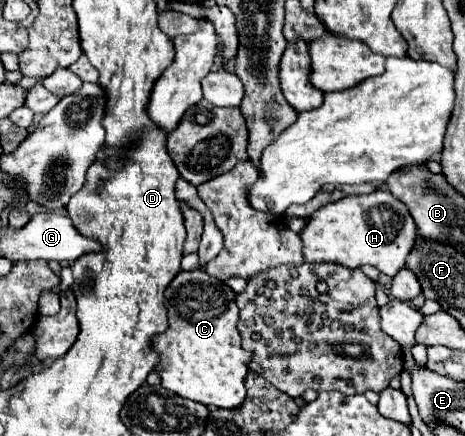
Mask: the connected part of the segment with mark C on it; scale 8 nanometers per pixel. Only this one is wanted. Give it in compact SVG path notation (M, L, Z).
M201 269L181 271L165 289L165 307L169 311L169 329L153 339L153 347L161 355L155 367L161 375L161 385L185 399L219 409L243 405L251 351L243 349L243 337L239 337L235 291Z

